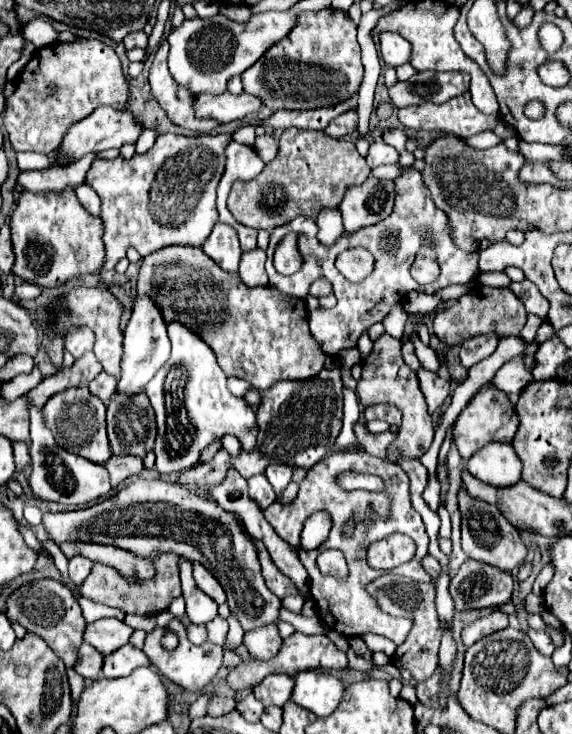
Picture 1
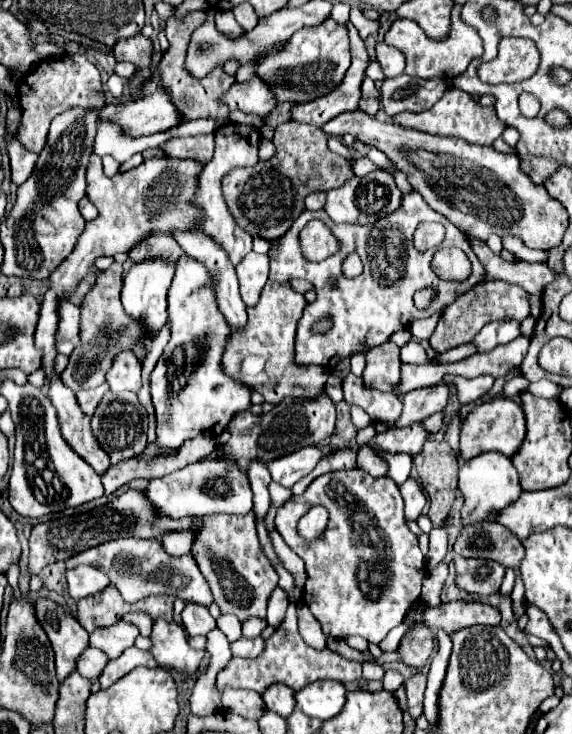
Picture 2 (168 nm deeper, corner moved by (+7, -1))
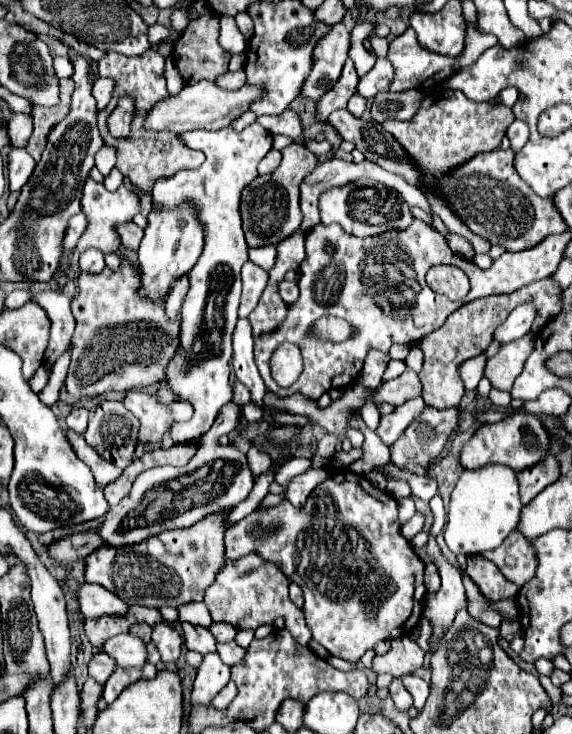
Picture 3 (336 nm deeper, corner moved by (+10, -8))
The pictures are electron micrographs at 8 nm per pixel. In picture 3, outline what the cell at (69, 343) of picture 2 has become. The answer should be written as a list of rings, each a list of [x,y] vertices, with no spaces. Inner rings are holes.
[[[37,292],[33,298],[51,318],[51,338],[45,352],[45,366],[51,368],[53,362],[65,352],[75,330],[75,318],[71,314],[71,298],[61,292]]]

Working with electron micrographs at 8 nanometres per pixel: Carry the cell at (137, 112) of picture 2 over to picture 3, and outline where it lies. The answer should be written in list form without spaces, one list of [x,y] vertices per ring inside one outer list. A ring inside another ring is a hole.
[[[199,80],[195,84],[187,84],[181,94],[177,96],[169,96],[167,100],[161,100],[161,104],[157,104],[157,108],[153,108],[149,112],[149,128],[157,128],[157,130],[167,130],[173,134],[181,134],[193,128],[203,128],[203,130],[219,130],[229,126],[235,118],[239,118],[243,112],[249,110],[249,106],[259,100],[263,96],[263,88],[259,86],[251,86],[245,84],[239,90],[221,90],[215,84],[211,84],[209,80]]]

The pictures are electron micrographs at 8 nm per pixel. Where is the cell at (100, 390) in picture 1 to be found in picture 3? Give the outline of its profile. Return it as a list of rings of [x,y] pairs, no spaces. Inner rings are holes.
[[[79,408],[79,410],[71,410],[71,414],[67,416],[67,420],[65,420],[65,424],[67,424],[67,428],[69,430],[73,430],[73,432],[77,432],[77,434],[83,434],[85,432],[85,428],[87,428],[87,420],[89,420],[89,410],[85,410],[85,408]]]

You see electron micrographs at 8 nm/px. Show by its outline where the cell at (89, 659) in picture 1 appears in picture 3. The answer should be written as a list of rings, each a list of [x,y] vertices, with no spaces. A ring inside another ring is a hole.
[[[97,652],[89,662],[89,676],[93,676],[99,684],[105,684],[105,680],[115,672],[115,668],[117,668],[117,662],[109,654]]]

